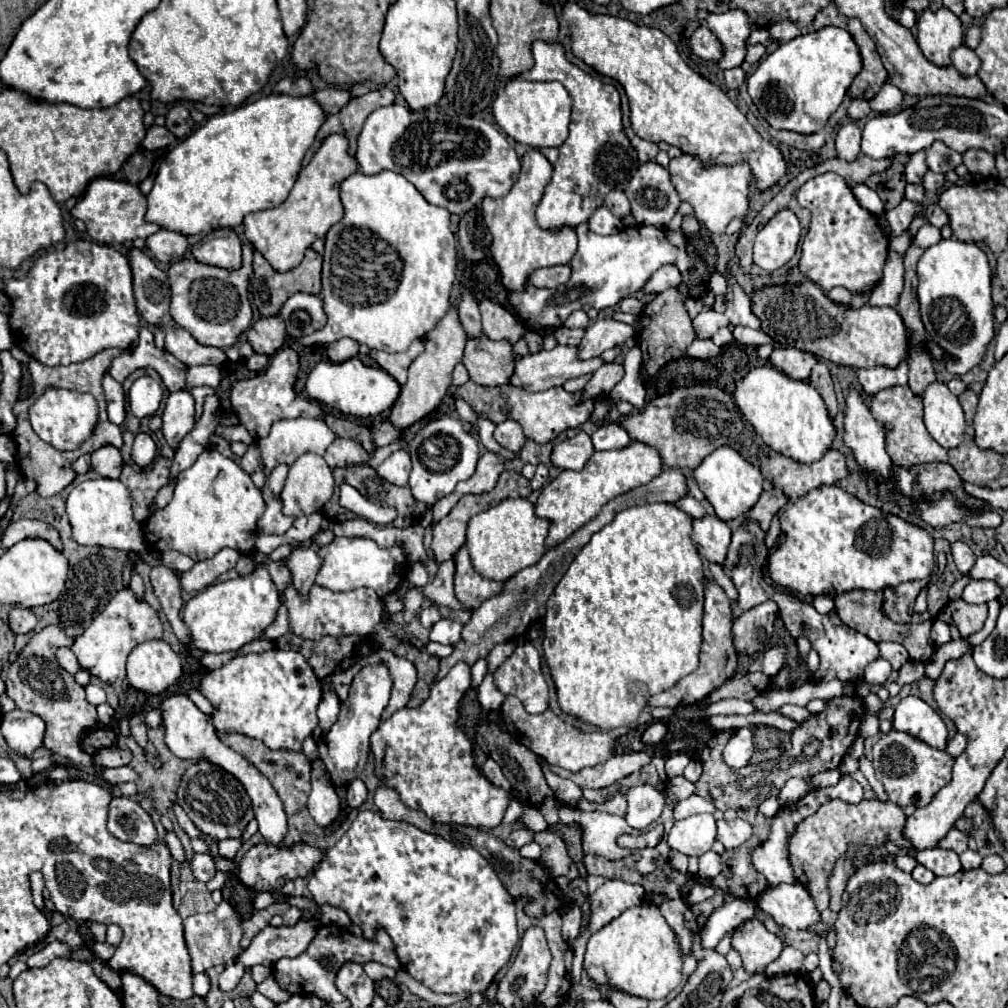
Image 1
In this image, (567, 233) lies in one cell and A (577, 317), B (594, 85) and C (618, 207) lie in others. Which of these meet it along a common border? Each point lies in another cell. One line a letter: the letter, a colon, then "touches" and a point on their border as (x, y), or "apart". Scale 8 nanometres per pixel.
A: apart
B: touches (540, 200)
C: apart

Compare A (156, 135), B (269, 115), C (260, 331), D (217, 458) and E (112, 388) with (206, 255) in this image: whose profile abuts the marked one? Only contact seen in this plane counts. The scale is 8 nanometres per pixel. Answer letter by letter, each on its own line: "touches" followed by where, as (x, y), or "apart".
A: apart
B: touches (217, 229)
C: apart
D: apart
E: apart

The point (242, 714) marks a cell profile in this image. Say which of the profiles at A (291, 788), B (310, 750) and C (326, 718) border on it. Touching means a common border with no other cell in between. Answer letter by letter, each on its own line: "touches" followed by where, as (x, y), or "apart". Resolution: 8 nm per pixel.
A: touches (260, 741)
B: touches (303, 742)
C: touches (317, 709)

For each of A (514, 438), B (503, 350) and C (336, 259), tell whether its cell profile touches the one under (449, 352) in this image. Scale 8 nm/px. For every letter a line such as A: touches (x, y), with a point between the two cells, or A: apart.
A: apart
B: touches (463, 350)
C: touches (441, 317)

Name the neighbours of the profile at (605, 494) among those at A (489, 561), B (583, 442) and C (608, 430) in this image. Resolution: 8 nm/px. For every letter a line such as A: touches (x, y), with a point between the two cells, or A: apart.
A: touches (546, 519)
B: touches (583, 465)
C: touches (614, 448)

